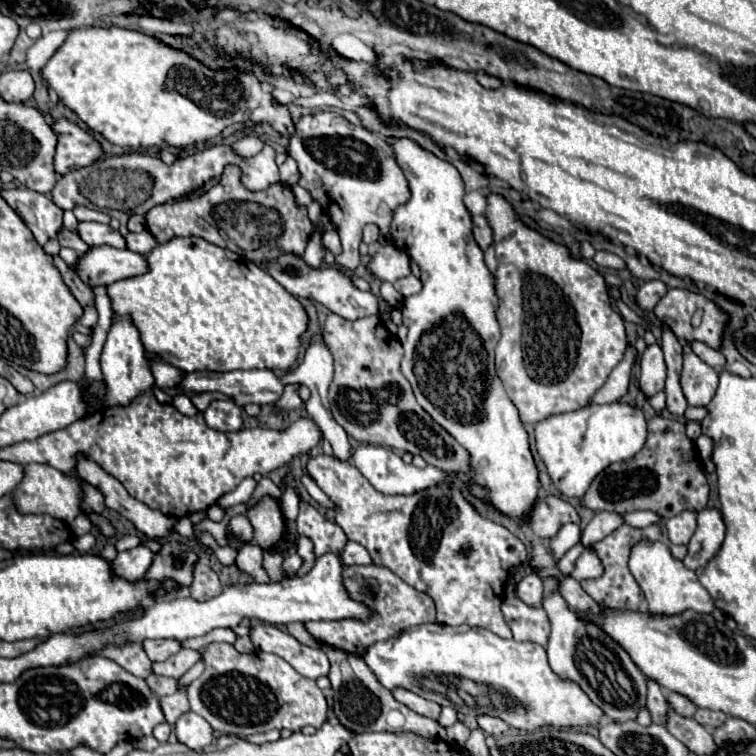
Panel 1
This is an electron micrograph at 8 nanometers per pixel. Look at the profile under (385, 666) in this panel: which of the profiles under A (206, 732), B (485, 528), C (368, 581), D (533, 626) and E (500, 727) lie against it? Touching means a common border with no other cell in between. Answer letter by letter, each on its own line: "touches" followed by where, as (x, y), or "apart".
A: apart
B: touches (475, 626)
C: touches (398, 633)
D: touches (529, 641)
E: touches (495, 717)

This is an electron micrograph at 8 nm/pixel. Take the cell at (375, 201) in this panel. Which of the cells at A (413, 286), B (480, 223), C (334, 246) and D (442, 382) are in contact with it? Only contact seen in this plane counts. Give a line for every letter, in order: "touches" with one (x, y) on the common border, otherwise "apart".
A: apart
B: apart
C: touches (340, 242)
D: touches (407, 183)

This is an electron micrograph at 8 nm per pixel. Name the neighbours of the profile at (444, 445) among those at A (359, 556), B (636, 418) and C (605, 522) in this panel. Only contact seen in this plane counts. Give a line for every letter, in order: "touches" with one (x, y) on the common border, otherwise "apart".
A: apart
B: apart
C: apart

